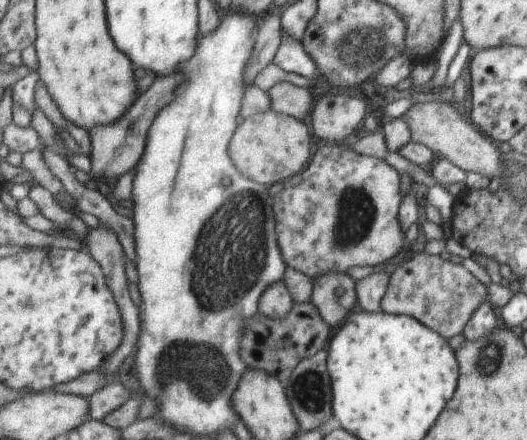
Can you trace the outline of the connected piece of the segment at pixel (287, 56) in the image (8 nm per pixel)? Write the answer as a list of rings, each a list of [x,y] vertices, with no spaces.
[[[286,30],[281,33],[281,40],[274,64],[278,64],[284,71],[296,72],[306,79],[310,79],[314,74],[320,74],[315,62],[304,49],[302,41],[291,36]]]

